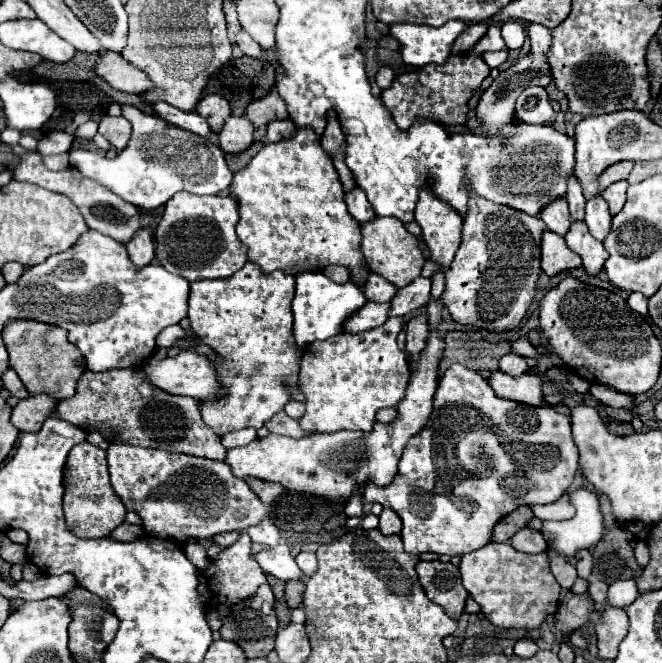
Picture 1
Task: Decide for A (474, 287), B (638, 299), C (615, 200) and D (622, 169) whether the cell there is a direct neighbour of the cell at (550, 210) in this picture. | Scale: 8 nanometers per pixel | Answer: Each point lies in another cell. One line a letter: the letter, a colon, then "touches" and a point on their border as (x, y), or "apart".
A: touches (543, 222)
B: apart
C: apart
D: apart

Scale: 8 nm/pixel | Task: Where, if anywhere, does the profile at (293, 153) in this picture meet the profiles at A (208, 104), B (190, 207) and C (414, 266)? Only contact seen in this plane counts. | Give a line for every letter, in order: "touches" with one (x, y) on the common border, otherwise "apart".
A: apart
B: touches (237, 233)
C: touches (360, 242)

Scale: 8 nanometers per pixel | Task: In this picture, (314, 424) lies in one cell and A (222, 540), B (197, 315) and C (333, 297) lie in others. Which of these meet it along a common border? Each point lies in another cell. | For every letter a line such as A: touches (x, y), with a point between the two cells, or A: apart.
A: apart
B: touches (298, 372)
C: touches (321, 340)

